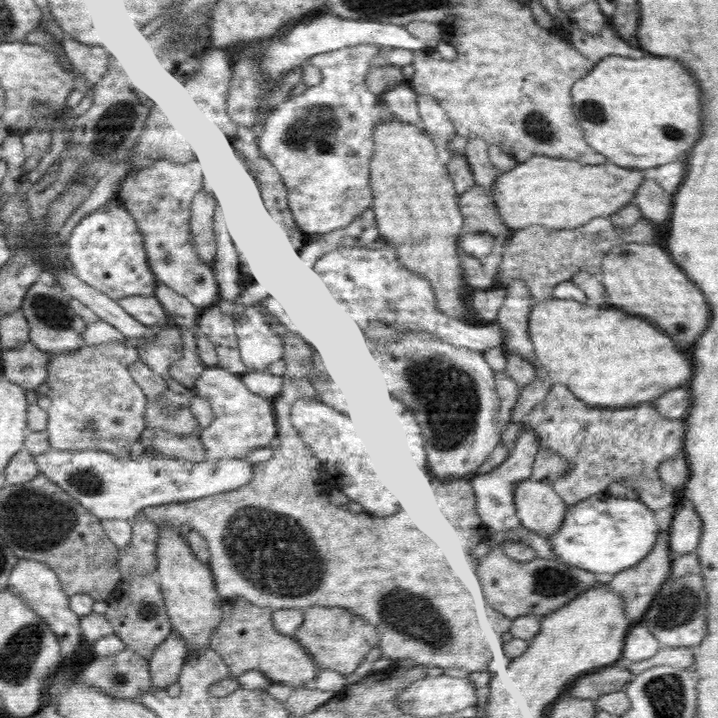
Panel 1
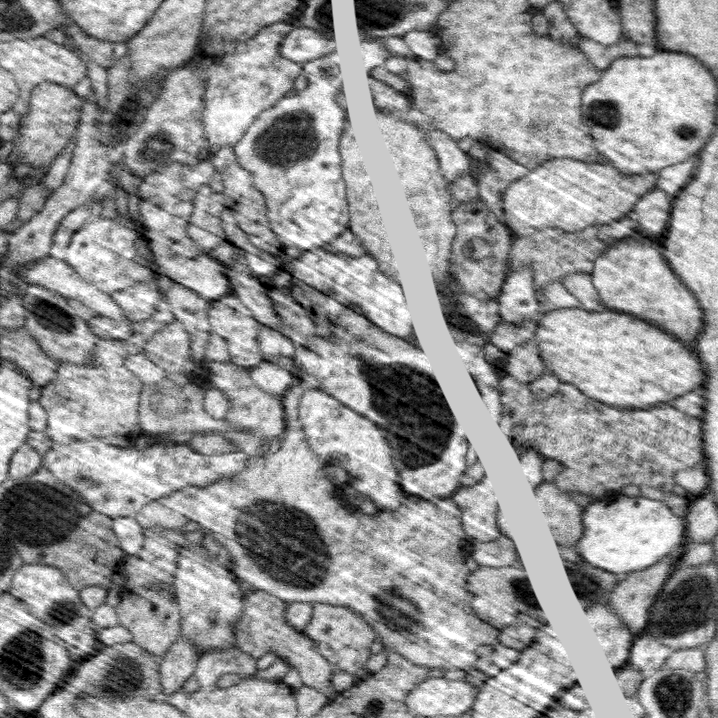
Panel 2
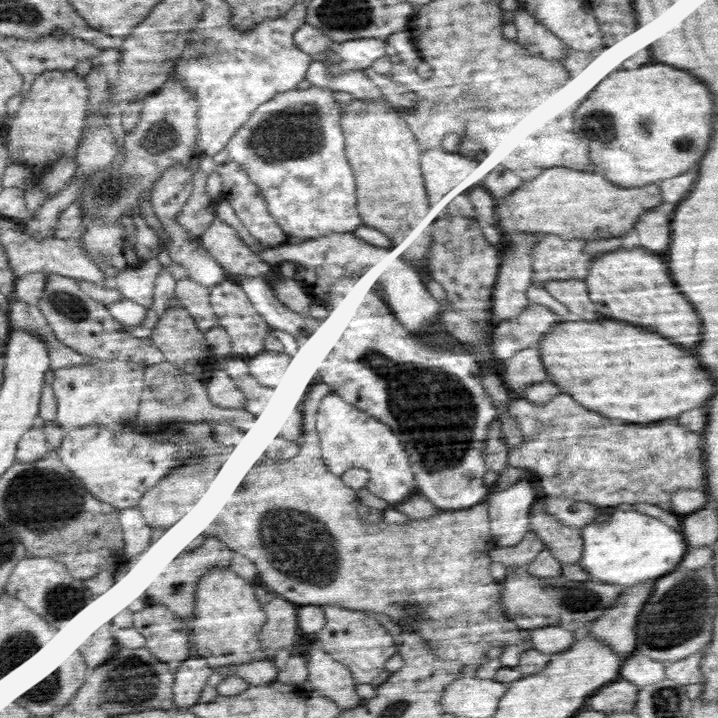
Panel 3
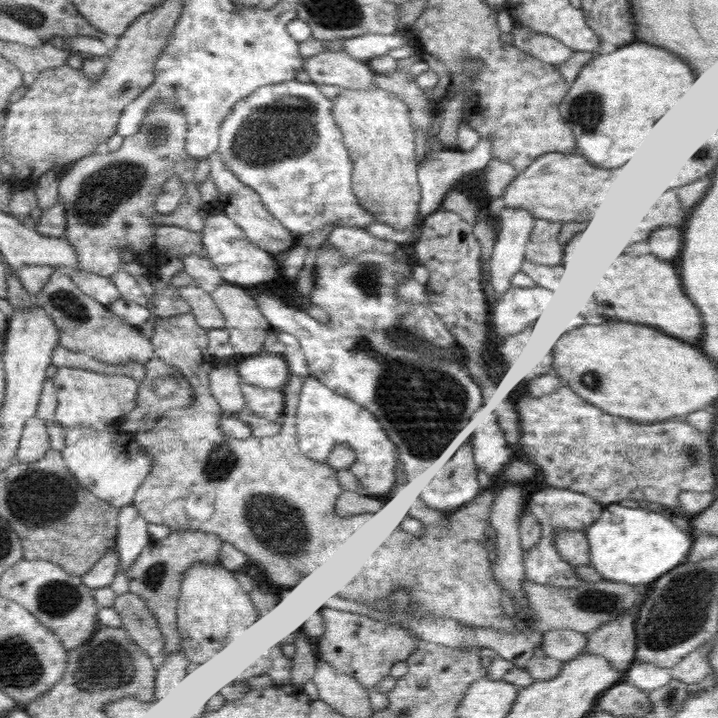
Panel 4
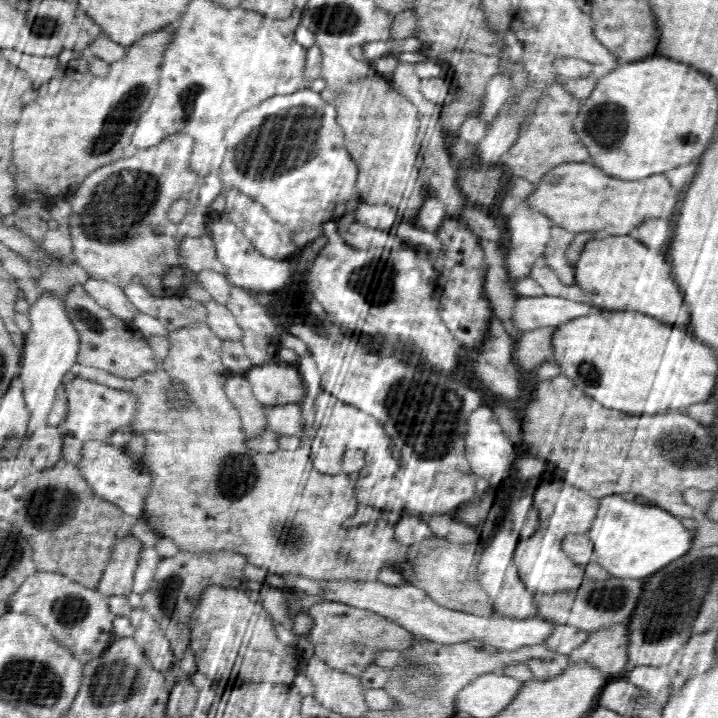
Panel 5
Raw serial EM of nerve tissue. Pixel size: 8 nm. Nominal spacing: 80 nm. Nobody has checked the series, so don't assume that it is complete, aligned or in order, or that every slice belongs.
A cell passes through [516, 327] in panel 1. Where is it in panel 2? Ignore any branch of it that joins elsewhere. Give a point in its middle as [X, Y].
[518, 301]

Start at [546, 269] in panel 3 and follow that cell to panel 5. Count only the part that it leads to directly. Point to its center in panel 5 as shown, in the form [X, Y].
[560, 239]

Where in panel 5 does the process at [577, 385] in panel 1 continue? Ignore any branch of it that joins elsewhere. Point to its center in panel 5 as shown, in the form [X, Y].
[632, 364]

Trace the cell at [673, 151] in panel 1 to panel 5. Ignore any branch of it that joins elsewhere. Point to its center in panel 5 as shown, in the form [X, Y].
[641, 120]

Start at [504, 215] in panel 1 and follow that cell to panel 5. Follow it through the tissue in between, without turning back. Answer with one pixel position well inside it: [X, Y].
[577, 197]

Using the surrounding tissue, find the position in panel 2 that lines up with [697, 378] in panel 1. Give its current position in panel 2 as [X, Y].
[700, 381]

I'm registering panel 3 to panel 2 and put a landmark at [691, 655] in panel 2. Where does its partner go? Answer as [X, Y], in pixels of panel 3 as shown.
[681, 665]

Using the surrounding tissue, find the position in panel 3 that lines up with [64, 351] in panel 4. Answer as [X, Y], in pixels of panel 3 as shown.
[68, 353]

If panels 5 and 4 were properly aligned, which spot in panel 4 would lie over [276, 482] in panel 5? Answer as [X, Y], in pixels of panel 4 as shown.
[260, 468]

